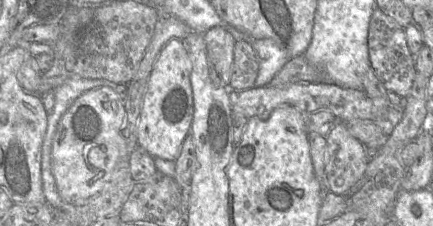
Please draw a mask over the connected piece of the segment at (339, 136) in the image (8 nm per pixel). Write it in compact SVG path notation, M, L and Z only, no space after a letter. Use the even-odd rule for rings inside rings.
M339 121L327 134L324 171L327 191L341 195L348 192L364 174L368 158L359 140Z

